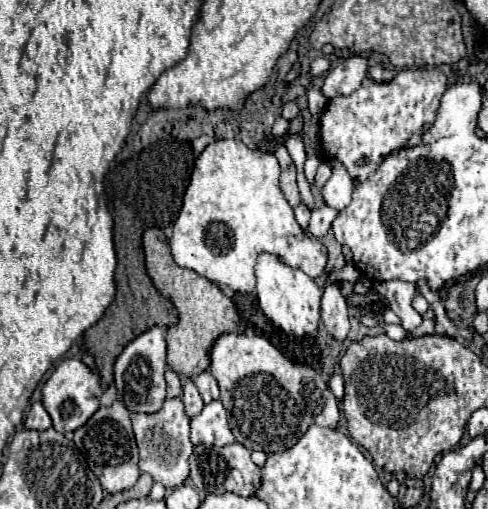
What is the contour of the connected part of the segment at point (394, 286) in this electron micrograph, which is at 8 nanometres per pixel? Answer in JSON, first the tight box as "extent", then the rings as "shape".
{"extent":[373,280,422,331],"shape":[[[402,280],[375,281],[373,287],[388,299],[390,309],[400,317],[400,325],[406,331],[414,331],[418,325],[422,325],[422,315],[412,307],[412,299],[416,295],[416,287],[412,283],[402,283]]]}

